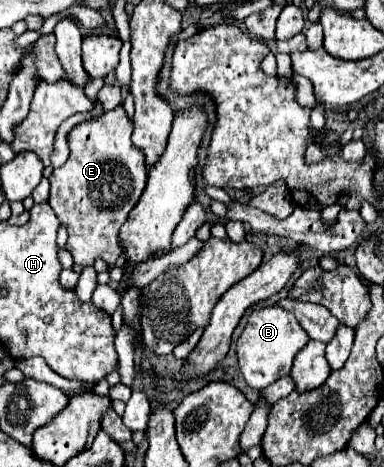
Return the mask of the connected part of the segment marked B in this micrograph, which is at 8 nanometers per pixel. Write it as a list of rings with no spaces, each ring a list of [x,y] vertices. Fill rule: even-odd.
[[[278,305],[272,307],[262,307],[262,309],[254,309],[246,329],[242,331],[238,343],[236,343],[236,351],[238,351],[238,365],[240,365],[240,373],[244,375],[246,383],[256,389],[262,391],[264,387],[268,387],[270,383],[274,383],[280,377],[286,377],[290,373],[292,367],[292,359],[294,355],[310,341],[308,333],[300,327],[298,319],[280,309]]]

